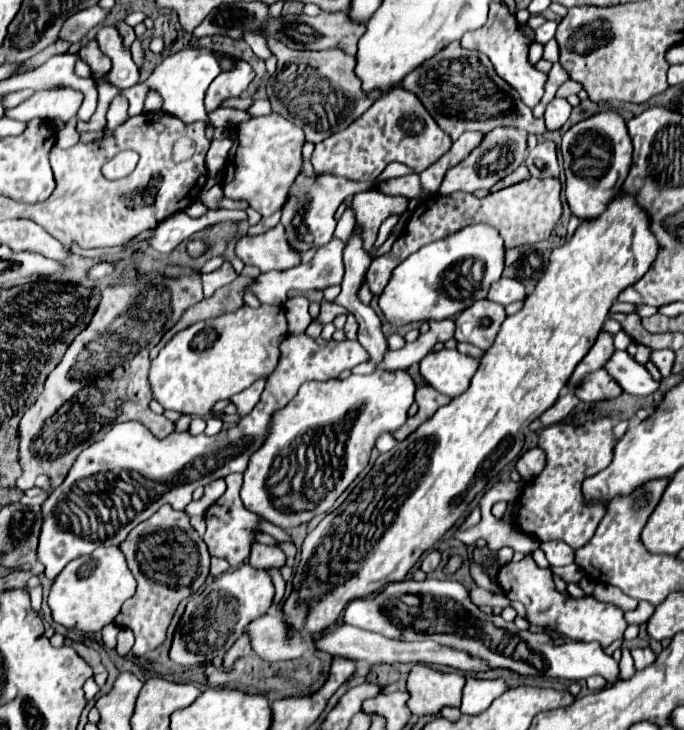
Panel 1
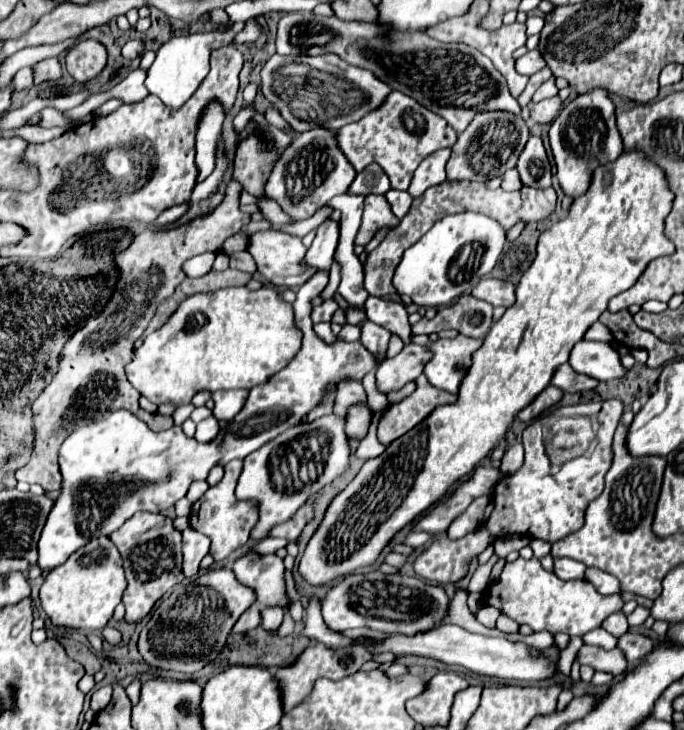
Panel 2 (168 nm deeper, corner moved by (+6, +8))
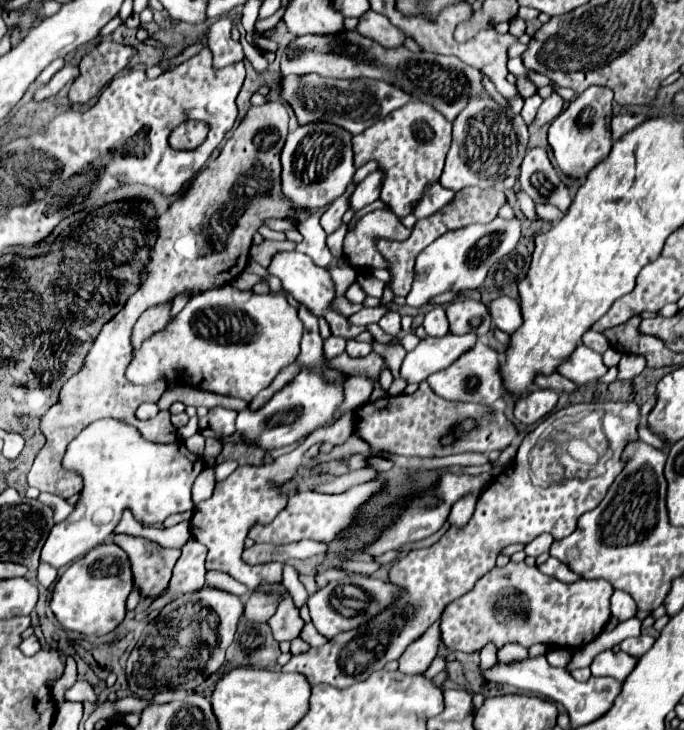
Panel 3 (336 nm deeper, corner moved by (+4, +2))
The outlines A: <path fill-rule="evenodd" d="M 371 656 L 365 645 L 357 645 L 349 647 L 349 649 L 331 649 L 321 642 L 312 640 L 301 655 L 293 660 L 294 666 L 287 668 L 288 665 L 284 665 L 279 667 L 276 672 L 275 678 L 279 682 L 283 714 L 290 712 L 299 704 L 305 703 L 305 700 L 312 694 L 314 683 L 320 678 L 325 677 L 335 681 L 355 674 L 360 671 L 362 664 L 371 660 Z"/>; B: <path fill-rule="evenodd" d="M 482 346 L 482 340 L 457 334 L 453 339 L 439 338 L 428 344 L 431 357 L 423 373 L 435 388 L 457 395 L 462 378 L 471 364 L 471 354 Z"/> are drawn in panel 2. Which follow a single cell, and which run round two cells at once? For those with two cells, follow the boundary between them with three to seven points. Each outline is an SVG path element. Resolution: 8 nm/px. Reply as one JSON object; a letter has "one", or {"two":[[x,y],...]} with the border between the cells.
{"A":"one","B":"one"}

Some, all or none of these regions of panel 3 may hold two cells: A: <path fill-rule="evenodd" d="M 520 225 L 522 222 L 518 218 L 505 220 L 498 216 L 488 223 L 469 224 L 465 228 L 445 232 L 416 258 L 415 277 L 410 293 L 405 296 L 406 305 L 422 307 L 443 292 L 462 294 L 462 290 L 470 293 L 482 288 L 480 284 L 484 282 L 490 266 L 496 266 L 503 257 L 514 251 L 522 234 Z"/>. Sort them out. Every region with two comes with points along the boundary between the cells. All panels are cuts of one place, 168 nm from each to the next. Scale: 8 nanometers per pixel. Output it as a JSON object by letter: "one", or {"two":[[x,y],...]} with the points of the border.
{"A":"one"}

